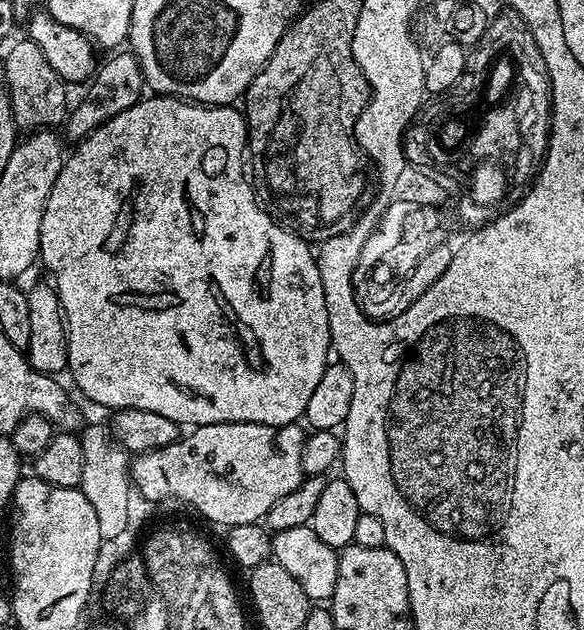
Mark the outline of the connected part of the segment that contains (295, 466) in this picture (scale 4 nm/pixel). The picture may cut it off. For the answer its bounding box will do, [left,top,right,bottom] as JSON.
[129,422,308,528]

